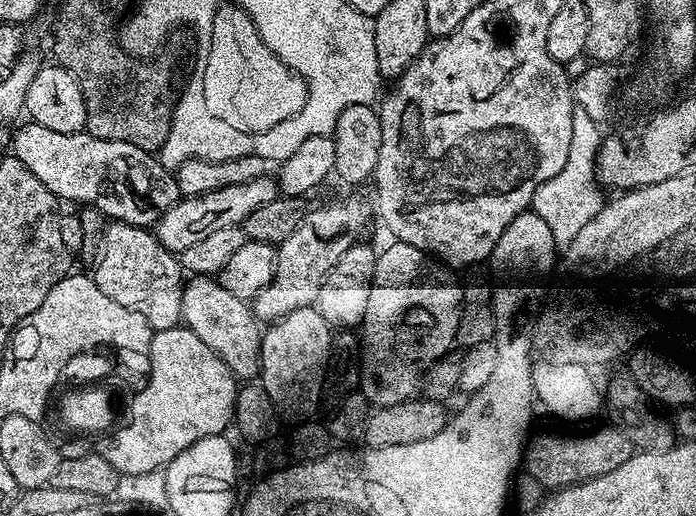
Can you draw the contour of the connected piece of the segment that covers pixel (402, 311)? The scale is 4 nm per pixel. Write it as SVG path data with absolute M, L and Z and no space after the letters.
M392 242L385 252L379 253L370 302L366 302L366 314L362 321L362 391L373 406L385 408L413 399L422 388L422 368L420 370L416 364L429 366L453 347L460 321L462 292L452 284L439 284L423 276L420 271L424 268L424 260L425 253L399 242Z

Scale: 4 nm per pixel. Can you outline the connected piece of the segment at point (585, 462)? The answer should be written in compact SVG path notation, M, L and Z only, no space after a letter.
M611 426L603 427L597 432L584 432L581 436L571 436L568 432L540 432L537 436L535 433L527 441L522 457L527 475L538 478L544 489L555 490L590 482L590 478L618 470L622 462L630 462L634 454L632 443L626 434L622 434L622 430Z

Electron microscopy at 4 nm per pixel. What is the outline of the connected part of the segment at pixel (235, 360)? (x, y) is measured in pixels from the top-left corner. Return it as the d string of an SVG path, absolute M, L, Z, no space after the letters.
M192 276L184 286L180 314L186 327L198 334L198 338L202 338L202 342L206 342L206 346L226 362L237 381L248 382L259 377L262 328L245 297L230 294L219 279Z

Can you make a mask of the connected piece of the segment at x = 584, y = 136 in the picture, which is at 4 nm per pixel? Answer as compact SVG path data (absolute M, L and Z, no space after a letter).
M580 105L576 106L567 162L554 178L538 186L530 205L531 211L536 212L550 226L555 244L562 250L568 247L582 227L586 226L606 203L595 169L596 158L604 137L603 131L600 132L600 126L599 121L590 118L586 110L582 110Z

